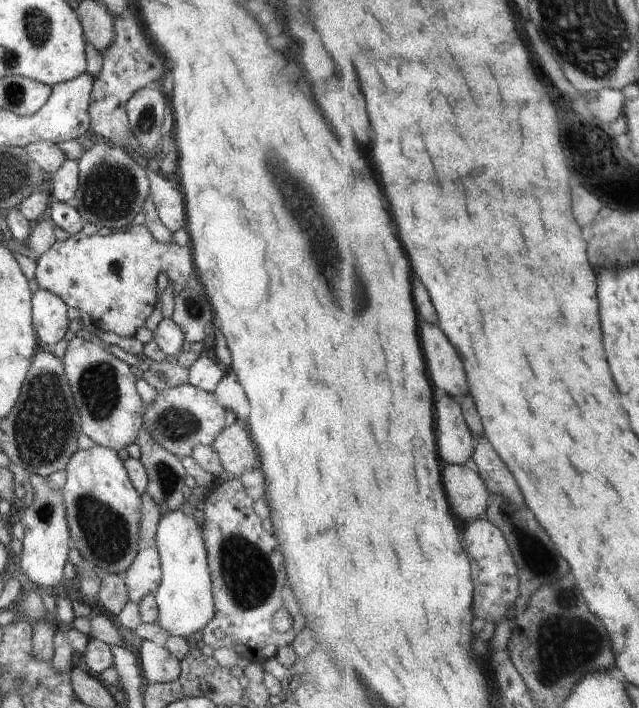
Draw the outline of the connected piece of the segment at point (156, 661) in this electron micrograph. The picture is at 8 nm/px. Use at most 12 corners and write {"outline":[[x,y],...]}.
{"outline":[[144,640],[139,666],[149,683],[180,678],[161,640]]}

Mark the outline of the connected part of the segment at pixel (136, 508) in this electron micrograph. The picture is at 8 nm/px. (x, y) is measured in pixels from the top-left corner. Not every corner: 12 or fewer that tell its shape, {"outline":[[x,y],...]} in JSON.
{"outline":[[76,450],[62,492],[84,564],[123,574],[141,494],[116,451]]}

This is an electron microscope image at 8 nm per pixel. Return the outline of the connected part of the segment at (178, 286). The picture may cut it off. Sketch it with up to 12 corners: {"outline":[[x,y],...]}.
{"outline":[[145,225],[84,232],[31,264],[97,329],[135,336],[196,275]]}

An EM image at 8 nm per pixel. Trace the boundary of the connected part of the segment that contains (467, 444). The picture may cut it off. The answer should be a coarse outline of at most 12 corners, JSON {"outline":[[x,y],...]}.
{"outline":[[460,399],[438,400],[442,458],[468,464],[477,442]]}

